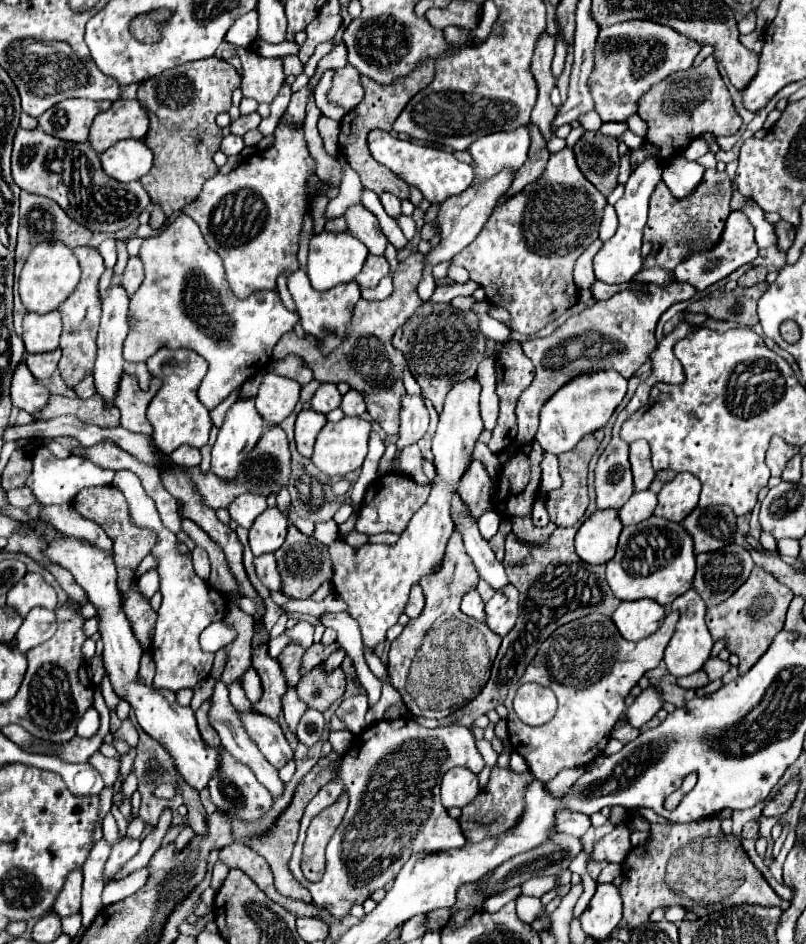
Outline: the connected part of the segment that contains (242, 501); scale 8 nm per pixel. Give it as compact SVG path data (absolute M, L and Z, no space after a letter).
M241 494L237 496L231 506L229 506L229 514L231 520L235 520L239 526L243 528L251 528L255 518L267 508L267 502L263 496L257 494Z

